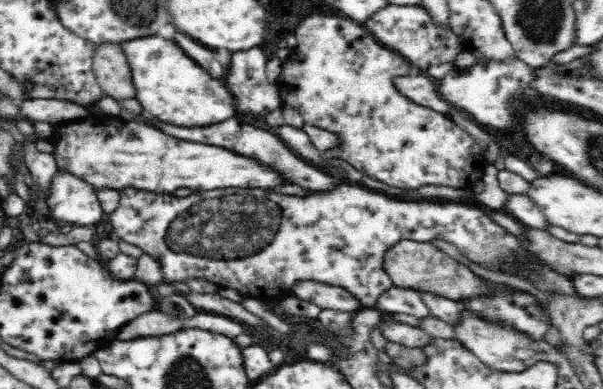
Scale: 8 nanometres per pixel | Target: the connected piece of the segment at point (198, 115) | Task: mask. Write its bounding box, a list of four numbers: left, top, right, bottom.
[122,35,234,128]

